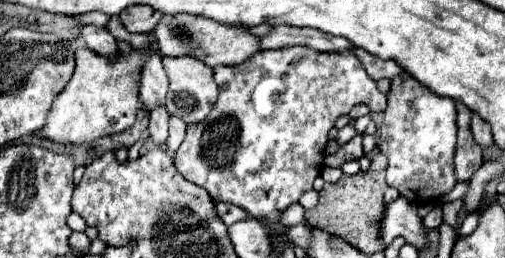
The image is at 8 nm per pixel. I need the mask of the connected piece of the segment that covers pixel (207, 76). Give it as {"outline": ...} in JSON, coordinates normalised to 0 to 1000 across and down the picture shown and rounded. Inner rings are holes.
{"outline":[[[321,221],[333,306],[337,306],[337,353],[329,368],[329,422],[337,446],[352,446],[368,477],[392,477],[404,469],[416,422],[428,399],[432,376],[432,337],[424,322],[424,283],[420,260],[408,244],[384,229],[384,221]]]}

